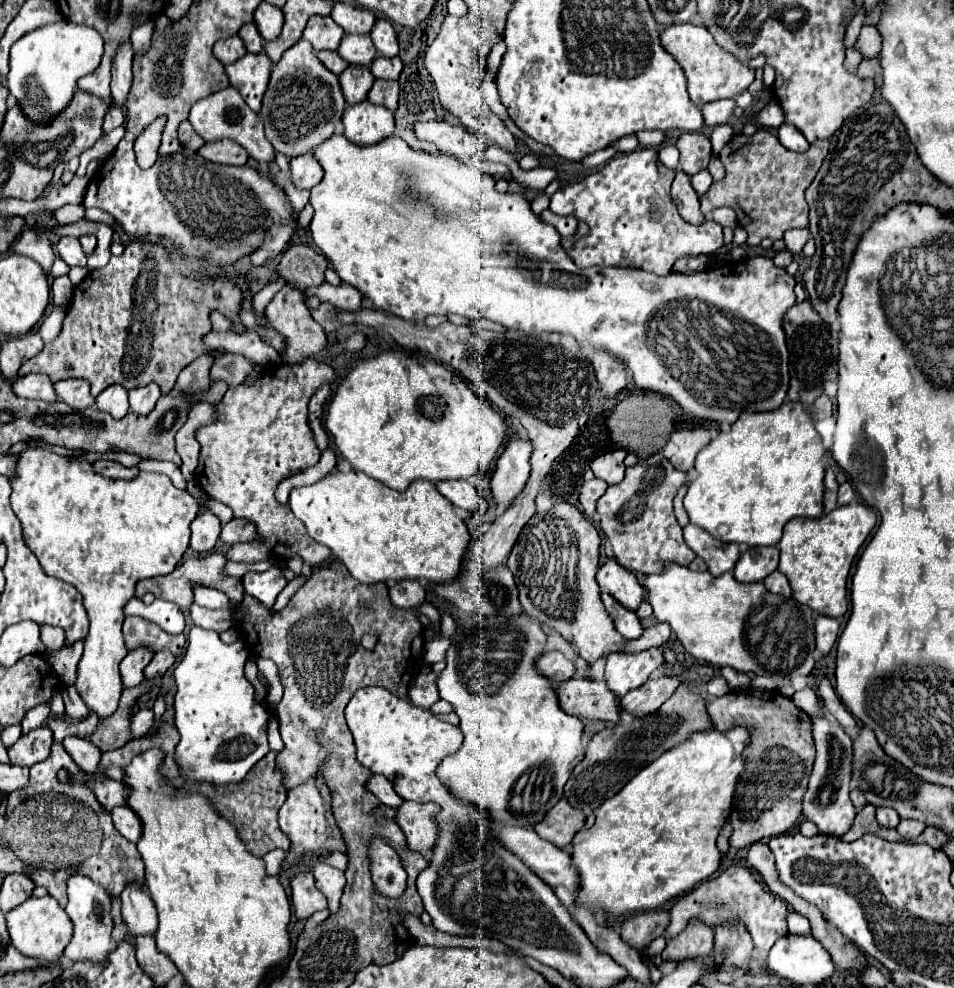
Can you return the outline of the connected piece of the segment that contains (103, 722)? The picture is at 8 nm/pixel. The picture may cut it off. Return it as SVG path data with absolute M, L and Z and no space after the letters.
M142 681L134 689L124 689L118 711L112 713L106 719L100 719L96 731L90 733L90 735L86 735L86 739L90 743L94 743L100 749L100 753L106 753L106 751L124 747L132 739L132 733L130 733L132 709L134 709L138 697L144 695L144 693L148 693L150 689L152 689L152 683L150 681Z

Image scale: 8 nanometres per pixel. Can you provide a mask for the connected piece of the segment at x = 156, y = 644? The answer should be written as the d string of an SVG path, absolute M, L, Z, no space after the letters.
M126 617L122 631L124 631L124 641L126 641L128 649L148 647L154 653L164 651L164 649L174 655L184 653L184 643L186 643L184 635L170 635L170 633L162 631L158 625L146 621L142 617Z

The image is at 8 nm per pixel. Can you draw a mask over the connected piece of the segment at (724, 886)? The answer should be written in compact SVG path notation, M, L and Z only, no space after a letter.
M732 865L724 873L720 873L716 879L708 879L708 881L700 883L694 891L686 893L684 897L680 897L674 903L674 907L670 909L670 925L668 925L666 933L668 933L668 937L678 935L692 917L706 921L710 927L716 927L718 923L722 923L722 919L724 921L740 919L746 923L746 927L752 935L754 947L758 951L758 961L762 965L762 961L766 961L766 953L770 951L774 941L788 933L786 915L788 915L788 905L780 897L776 897L772 891L764 889L764 885L760 885L746 867Z

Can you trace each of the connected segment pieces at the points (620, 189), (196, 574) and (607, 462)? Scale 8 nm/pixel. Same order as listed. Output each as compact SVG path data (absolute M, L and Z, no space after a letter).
M636 149L634 153L622 154L612 158L598 173L588 175L586 179L566 185L558 189L550 199L550 211L556 215L572 215L580 221L586 221L590 227L590 235L586 239L574 241L568 257L580 267L634 267L642 271L650 271L656 275L668 275L672 265L680 257L696 257L696 255L714 255L722 245L722 227L714 221L706 221L704 225L690 225L682 221L676 205L670 199L670 185L674 181L674 171L668 171L658 161L656 149Z
M210 553L208 557L200 559L200 557L190 557L186 559L184 563L178 565L178 569L174 569L172 575L166 575L166 577L156 577L156 579L150 579L150 581L140 581L138 583L138 589L136 589L136 597L142 597L144 593L154 593L156 599L164 599L164 601L172 601L176 603L180 609L190 609L190 605L194 603L194 587L196 585L202 585L202 587L214 587L214 589L220 589L224 591L232 605L238 605L244 597L242 593L242 583L240 579L234 579L234 577L226 577L222 575L222 569L224 569L224 563L226 563L226 557L222 553Z
M616 449L616 451L610 451L610 453L594 459L590 467L598 479L606 481L608 485L614 485L624 479L624 471L626 471L624 457L626 455L628 455L626 449Z

